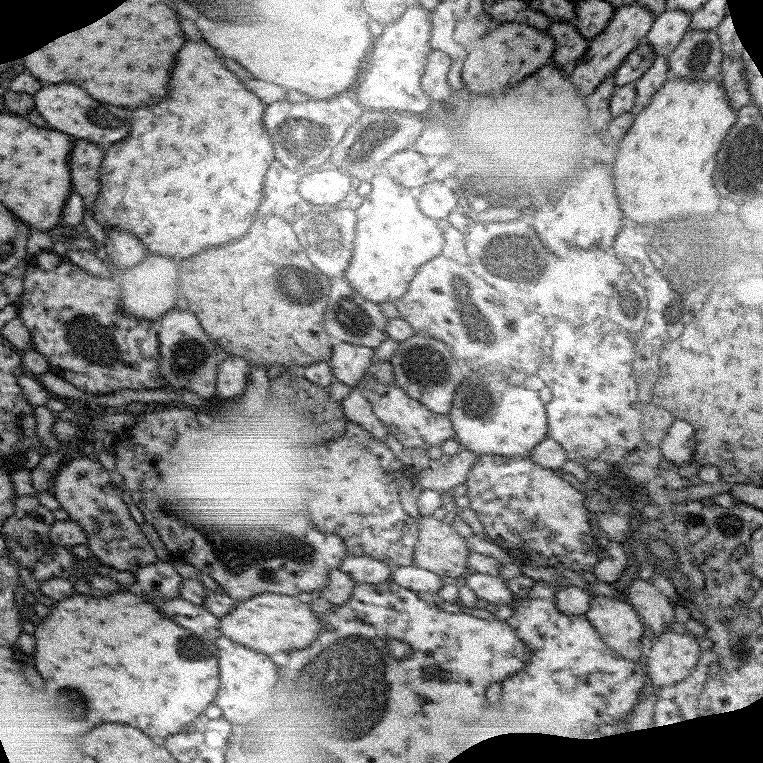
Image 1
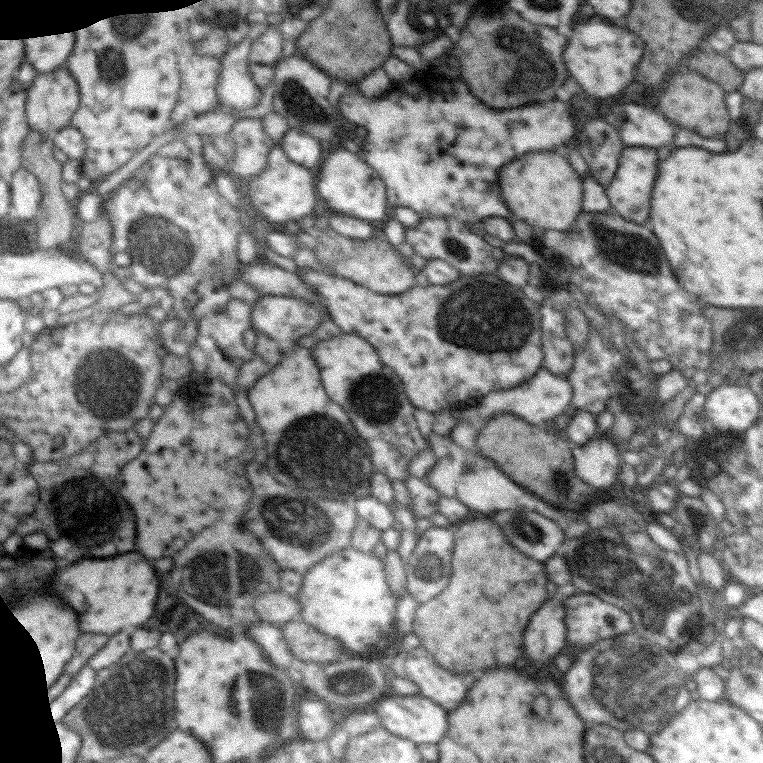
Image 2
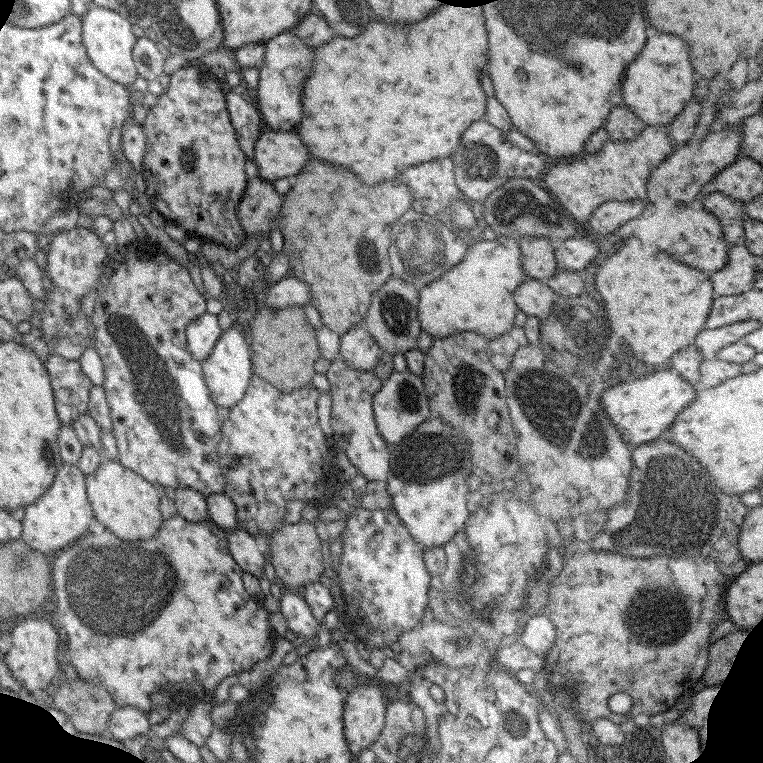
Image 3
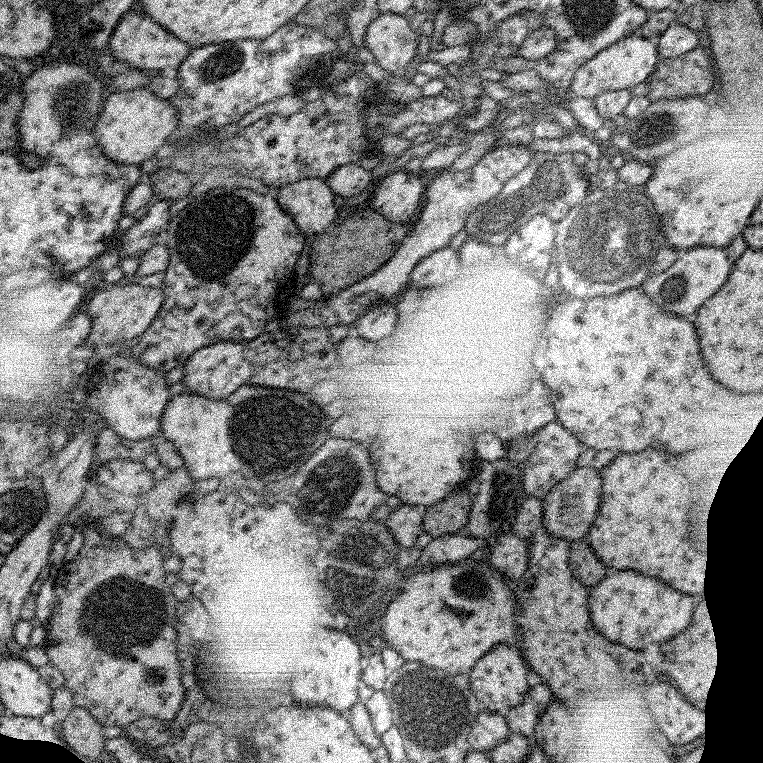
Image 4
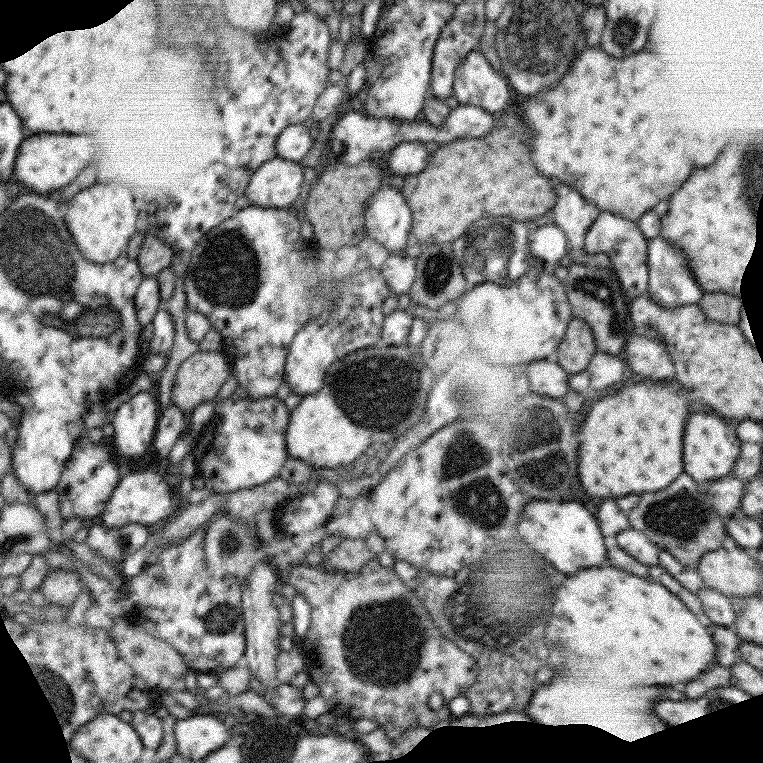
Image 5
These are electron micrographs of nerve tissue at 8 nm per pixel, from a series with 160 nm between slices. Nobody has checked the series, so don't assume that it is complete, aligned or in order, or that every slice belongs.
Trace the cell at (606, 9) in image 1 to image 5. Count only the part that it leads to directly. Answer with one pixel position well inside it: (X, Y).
(747, 533)

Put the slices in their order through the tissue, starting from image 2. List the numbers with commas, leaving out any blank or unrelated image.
2, 4, 5, 3, 1

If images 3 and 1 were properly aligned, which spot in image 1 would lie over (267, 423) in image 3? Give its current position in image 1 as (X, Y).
(337, 470)

